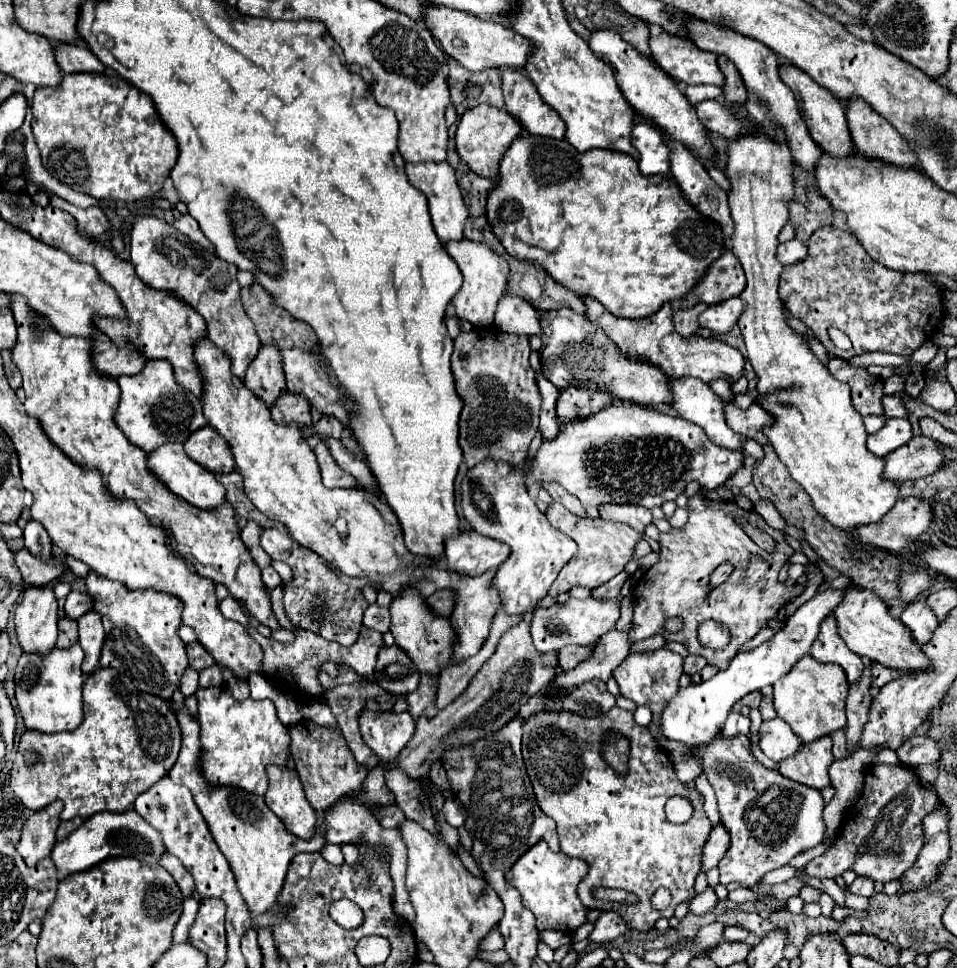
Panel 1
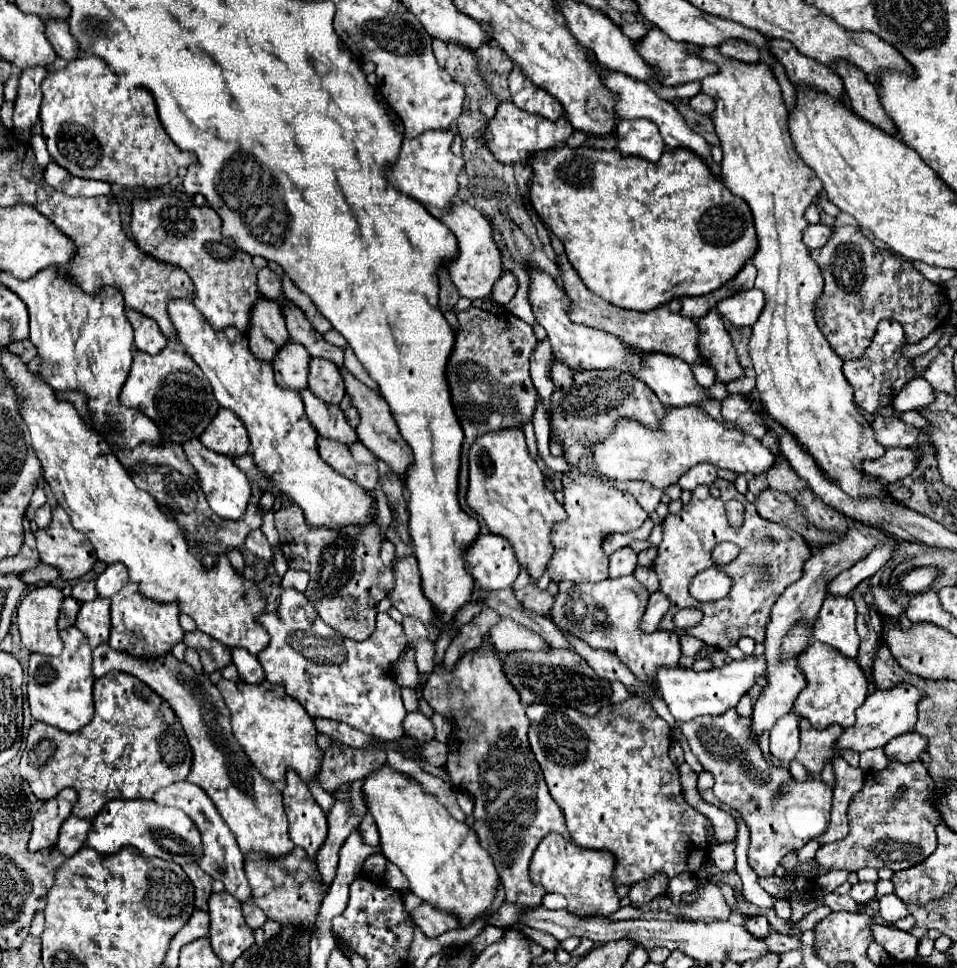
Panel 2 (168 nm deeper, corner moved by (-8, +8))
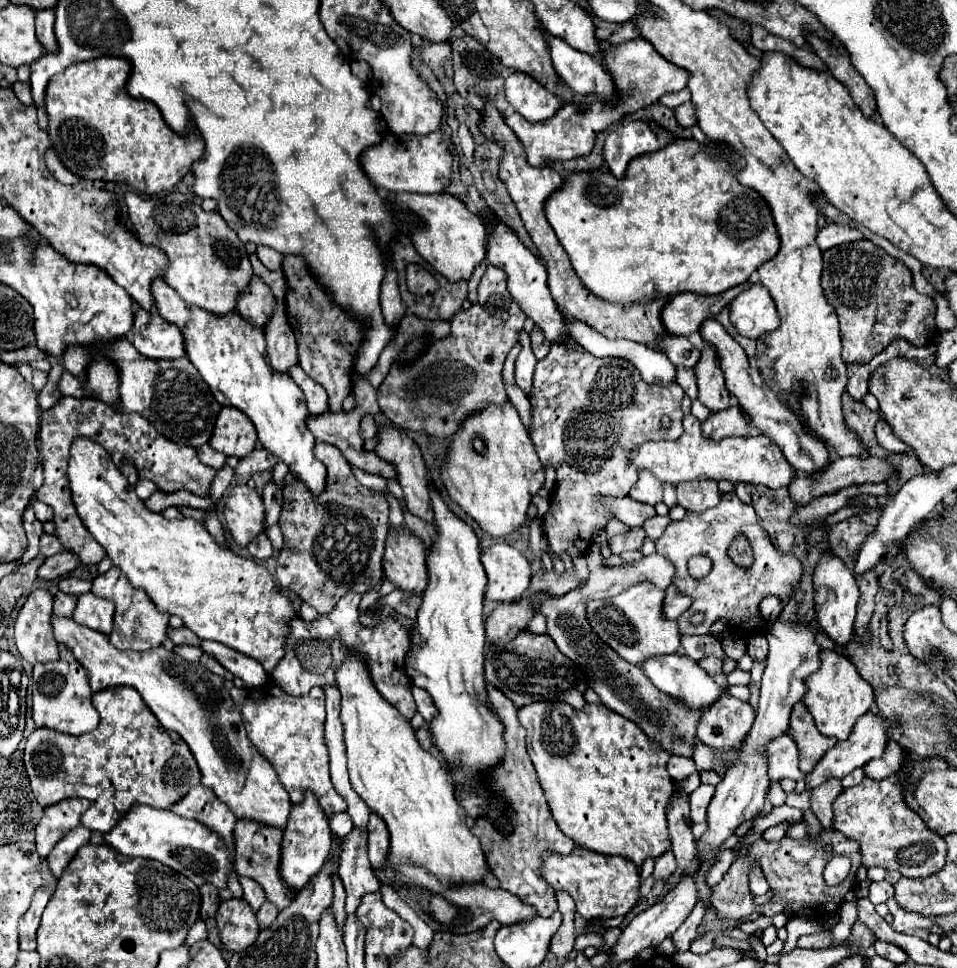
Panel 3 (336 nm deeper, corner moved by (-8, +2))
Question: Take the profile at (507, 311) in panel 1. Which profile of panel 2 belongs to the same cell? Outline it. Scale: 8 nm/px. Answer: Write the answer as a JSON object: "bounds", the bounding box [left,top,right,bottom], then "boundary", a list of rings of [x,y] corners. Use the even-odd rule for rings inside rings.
{"bounds":[492,271,518,305],"boundary":[[[504,271],[504,273],[498,277],[498,281],[494,283],[494,289],[492,289],[492,301],[500,303],[500,305],[508,305],[510,299],[514,297],[516,289],[518,289],[516,277],[514,277],[512,273]]]}

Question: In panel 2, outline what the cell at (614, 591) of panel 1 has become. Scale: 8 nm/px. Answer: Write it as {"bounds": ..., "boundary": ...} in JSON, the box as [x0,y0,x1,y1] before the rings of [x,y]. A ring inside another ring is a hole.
{"bounds":[608,547,636,577],"boundary":[[[632,547],[616,549],[608,559],[610,559],[610,577],[632,575],[636,567],[636,551]]]}

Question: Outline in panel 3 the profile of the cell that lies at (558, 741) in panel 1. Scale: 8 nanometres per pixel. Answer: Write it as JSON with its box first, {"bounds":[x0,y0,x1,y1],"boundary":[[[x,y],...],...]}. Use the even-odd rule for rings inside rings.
{"bounds":[518,703,676,869],"boundary":[[[530,703],[518,711],[518,717],[522,727],[530,729],[528,753],[546,793],[550,811],[564,835],[568,835],[578,847],[602,855],[626,857],[636,863],[638,869],[648,857],[658,859],[670,851],[672,841],[666,809],[676,793],[676,787],[666,771],[666,763],[670,759],[666,749],[658,751],[656,743],[648,741],[636,723],[616,715],[614,711],[608,711],[604,705],[588,703],[584,711],[574,711],[564,703]]]}

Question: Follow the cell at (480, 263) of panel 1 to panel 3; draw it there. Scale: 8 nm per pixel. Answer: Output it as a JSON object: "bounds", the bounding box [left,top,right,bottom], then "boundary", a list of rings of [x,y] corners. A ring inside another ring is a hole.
{"bounds":[394,193,488,283],"boundary":[[[448,193],[440,195],[398,195],[398,201],[394,201],[398,209],[404,211],[414,211],[418,213],[424,221],[424,229],[414,229],[412,241],[416,251],[438,271],[442,273],[448,281],[458,283],[458,281],[468,281],[474,273],[474,269],[486,261],[488,253],[488,233],[482,223],[482,219],[472,213],[462,201]]]}

